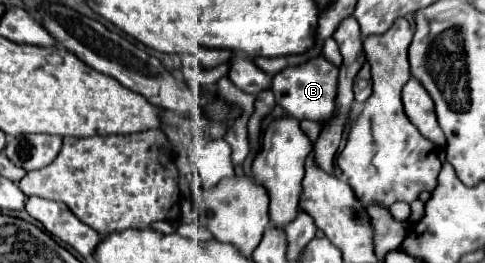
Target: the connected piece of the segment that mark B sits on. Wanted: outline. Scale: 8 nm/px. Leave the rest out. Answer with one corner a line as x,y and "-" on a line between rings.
319,55
315,59
309,59
307,63
281,69
273,77
271,89
275,93
277,103
285,109
287,115
293,115
297,119
315,119
315,121
327,123
329,115
333,115
335,111
337,75
339,75
339,69
333,63
329,63
323,55

